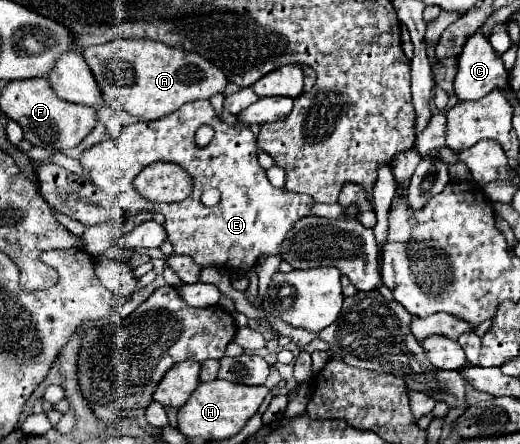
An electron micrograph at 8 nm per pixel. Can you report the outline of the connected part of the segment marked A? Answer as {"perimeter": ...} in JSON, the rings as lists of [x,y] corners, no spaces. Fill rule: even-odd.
{"perimeter":[[[120,39],[104,45],[84,47],[82,55],[92,69],[106,101],[114,109],[124,109],[142,121],[166,117],[190,101],[210,99],[216,93],[224,93],[228,85],[228,77],[202,55],[154,41]],[[188,55],[194,55],[194,61],[188,61]]]}

